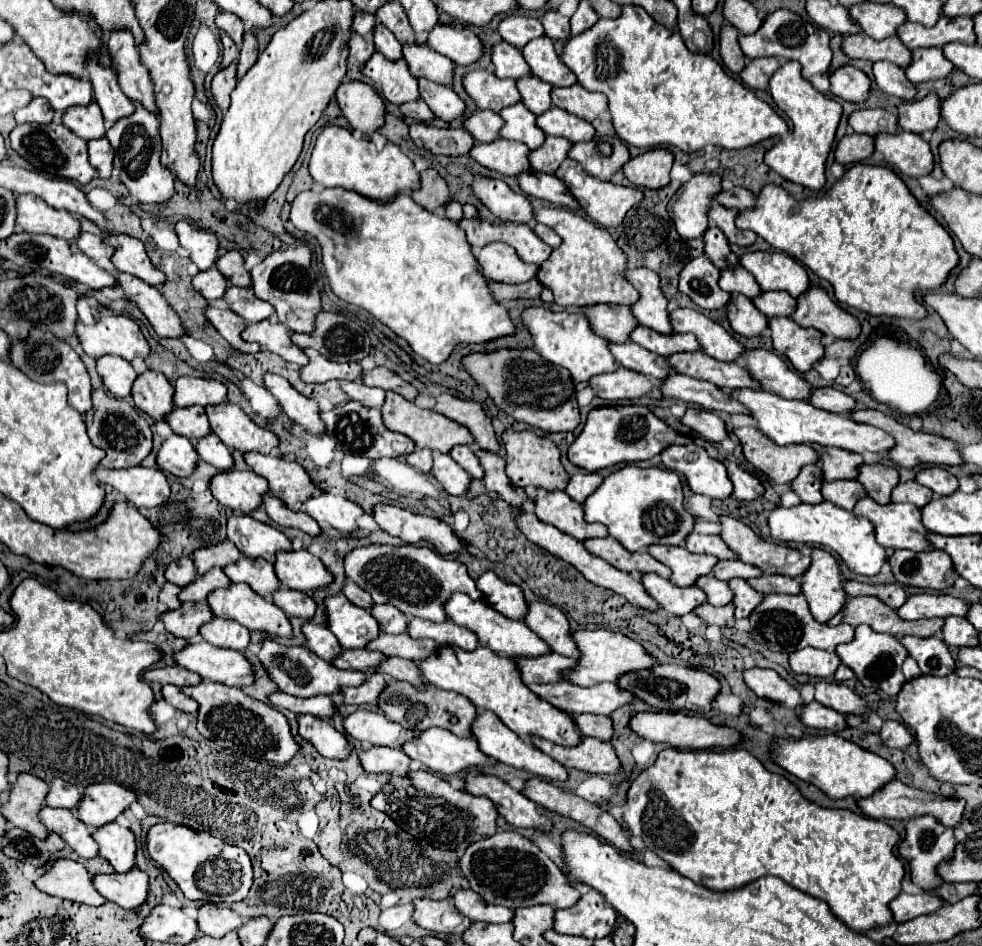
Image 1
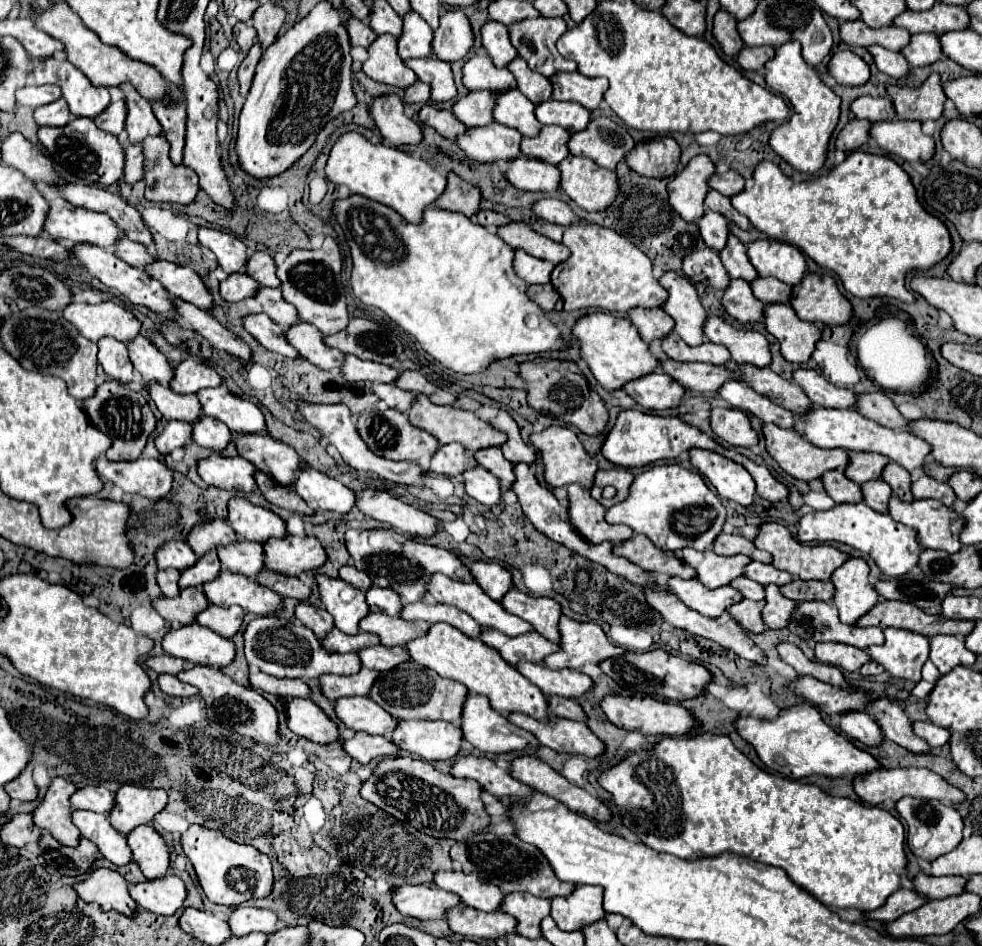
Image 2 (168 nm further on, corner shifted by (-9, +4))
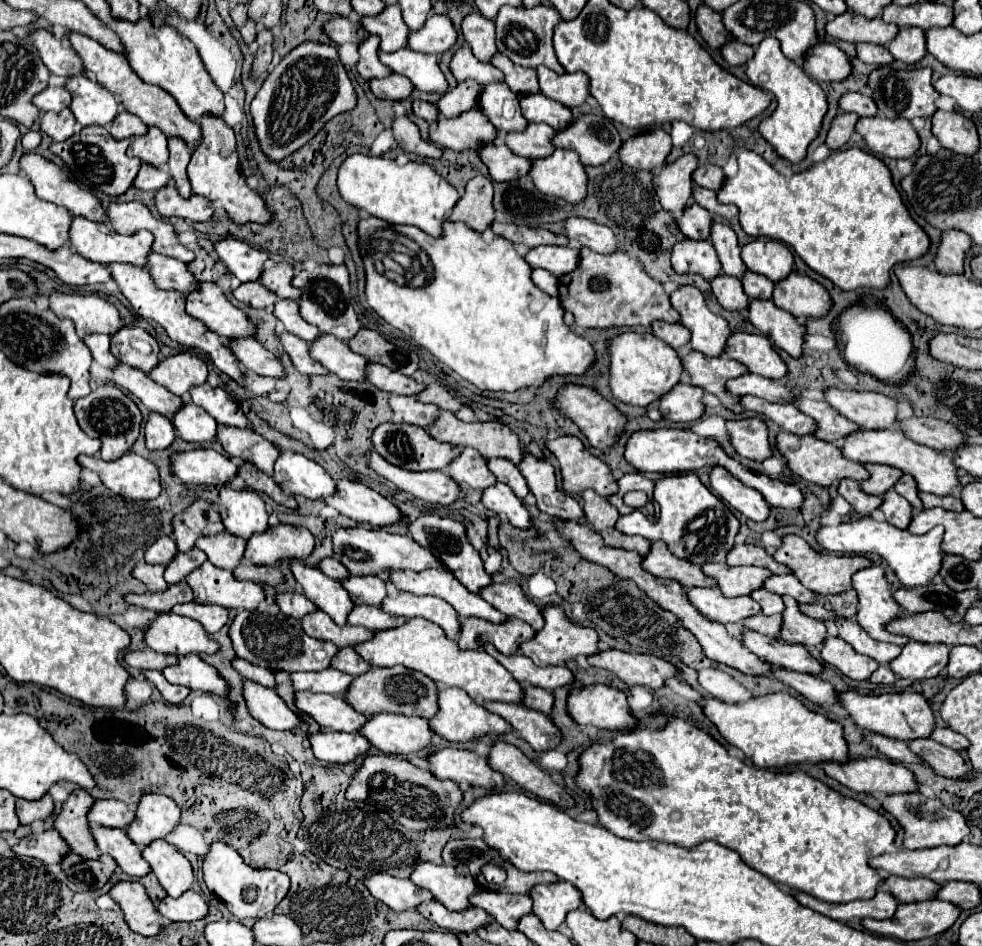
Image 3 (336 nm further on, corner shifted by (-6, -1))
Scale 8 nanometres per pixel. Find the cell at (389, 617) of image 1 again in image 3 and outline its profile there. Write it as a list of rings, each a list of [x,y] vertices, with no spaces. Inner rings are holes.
[[[350,576],[350,580],[342,582],[354,604],[370,604],[380,606],[386,598],[386,584],[378,576]]]

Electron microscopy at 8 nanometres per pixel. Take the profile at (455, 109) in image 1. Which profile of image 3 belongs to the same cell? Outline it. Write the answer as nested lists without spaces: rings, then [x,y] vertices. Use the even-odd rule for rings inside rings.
[[[402,48],[394,54],[380,52],[382,64],[390,66],[392,72],[398,72],[414,82],[414,86],[422,92],[446,94],[448,82],[438,68],[436,56],[426,56],[422,52],[414,52],[410,48]]]

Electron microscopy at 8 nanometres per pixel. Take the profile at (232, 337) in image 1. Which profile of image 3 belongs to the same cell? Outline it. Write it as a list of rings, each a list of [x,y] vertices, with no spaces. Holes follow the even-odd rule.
[[[284,330],[276,332],[276,338],[300,374],[326,374],[322,364],[318,364],[316,360],[310,360],[306,340],[302,340],[290,332],[284,332]]]

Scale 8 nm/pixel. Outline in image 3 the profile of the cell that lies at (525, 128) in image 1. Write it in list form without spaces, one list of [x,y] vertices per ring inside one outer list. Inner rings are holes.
[[[504,82],[484,86],[480,110],[500,132],[524,132],[528,122],[520,110],[520,98]]]

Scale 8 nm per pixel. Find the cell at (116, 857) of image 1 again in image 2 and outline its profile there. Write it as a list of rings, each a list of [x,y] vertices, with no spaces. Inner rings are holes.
[[[141,825],[127,835],[127,843],[133,851],[133,861],[141,867],[147,879],[161,879],[171,871],[169,847],[165,839],[153,829],[153,825]]]

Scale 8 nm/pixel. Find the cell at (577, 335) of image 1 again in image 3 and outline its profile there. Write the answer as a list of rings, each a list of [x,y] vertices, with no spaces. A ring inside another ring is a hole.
[[[622,332],[606,340],[608,356],[610,356],[610,392],[616,400],[634,404],[634,406],[650,406],[662,394],[666,394],[680,378],[682,364],[674,348],[670,348],[660,338],[644,332]]]

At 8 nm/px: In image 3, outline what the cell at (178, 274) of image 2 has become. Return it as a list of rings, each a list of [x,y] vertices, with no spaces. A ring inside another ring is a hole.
[[[198,282],[198,288],[186,294],[186,312],[224,338],[246,338],[254,334],[254,324],[248,322],[240,308],[226,300],[214,282]]]

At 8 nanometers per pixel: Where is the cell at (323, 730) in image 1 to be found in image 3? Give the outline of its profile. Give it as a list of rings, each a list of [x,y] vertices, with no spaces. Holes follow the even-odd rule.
[[[244,680],[244,698],[250,714],[272,730],[300,730],[304,720],[286,706],[286,702],[272,688]]]

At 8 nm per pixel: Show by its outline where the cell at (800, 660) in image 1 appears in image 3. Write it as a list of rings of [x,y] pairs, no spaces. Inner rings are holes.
[[[828,636],[824,640],[824,648],[820,656],[826,664],[836,666],[844,676],[852,680],[868,680],[870,674],[878,668],[876,660],[854,652],[850,644],[846,644],[844,640],[838,640],[836,636]]]

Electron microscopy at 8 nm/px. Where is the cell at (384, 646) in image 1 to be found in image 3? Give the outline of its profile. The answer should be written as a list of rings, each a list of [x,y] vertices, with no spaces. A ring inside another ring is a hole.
[[[354,606],[354,610],[348,616],[348,624],[354,626],[364,626],[372,632],[382,632],[386,628],[398,628],[406,624],[406,618],[402,616],[390,616],[380,608],[374,606]]]

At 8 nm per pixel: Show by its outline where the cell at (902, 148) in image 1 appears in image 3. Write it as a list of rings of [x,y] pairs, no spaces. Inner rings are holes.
[[[860,118],[856,132],[862,134],[868,148],[880,156],[910,158],[920,148],[920,136],[904,118]]]

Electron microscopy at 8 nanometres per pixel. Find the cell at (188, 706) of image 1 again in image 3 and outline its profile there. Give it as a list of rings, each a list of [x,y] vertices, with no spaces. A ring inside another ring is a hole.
[[[150,670],[150,672],[144,672],[144,676],[158,688],[158,692],[160,692],[160,694],[164,696],[164,700],[170,702],[170,704],[180,704],[180,702],[190,694],[190,688],[170,684],[170,682],[162,676],[162,672]]]

